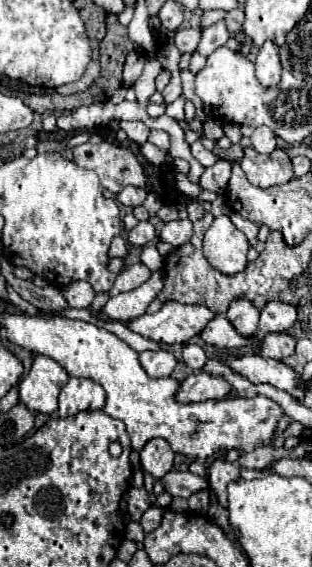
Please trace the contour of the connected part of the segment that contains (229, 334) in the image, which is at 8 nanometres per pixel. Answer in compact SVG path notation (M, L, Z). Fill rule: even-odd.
M215 315L205 329L201 331L201 339L207 345L219 347L219 349L239 349L239 347L247 347L251 343L259 343L257 339L245 339L241 335L237 335L237 331L233 329L233 325L227 321L225 315Z

